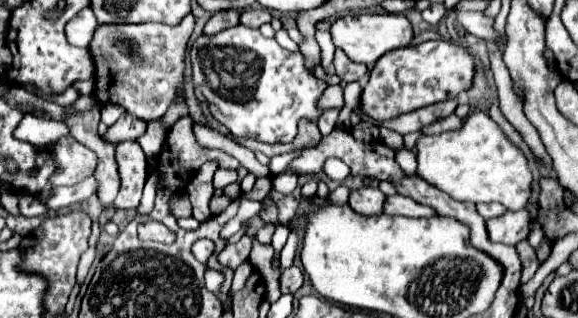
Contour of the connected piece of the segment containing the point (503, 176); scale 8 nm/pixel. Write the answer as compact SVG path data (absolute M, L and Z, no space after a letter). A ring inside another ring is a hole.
M471 112L459 130L439 136L421 136L417 144L419 176L455 200L499 202L515 212L529 204L533 174L525 154L509 142L499 124L485 112Z

